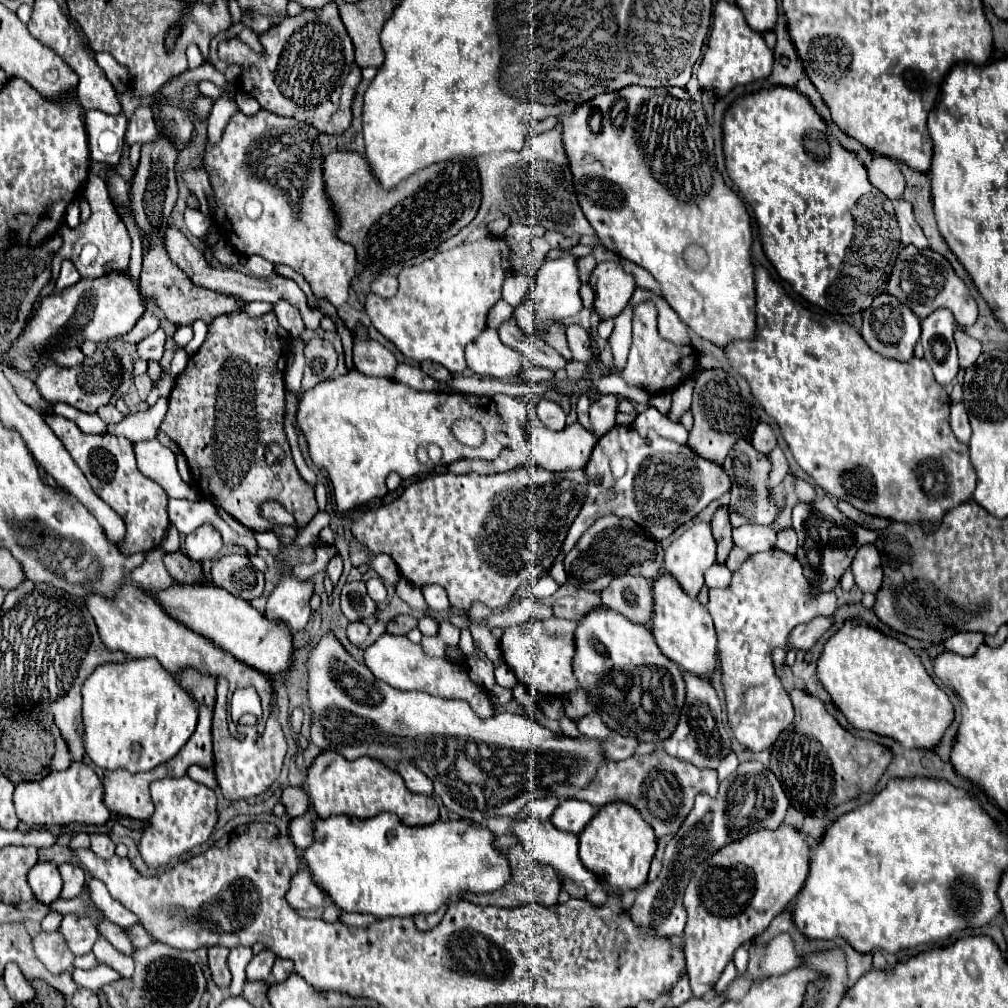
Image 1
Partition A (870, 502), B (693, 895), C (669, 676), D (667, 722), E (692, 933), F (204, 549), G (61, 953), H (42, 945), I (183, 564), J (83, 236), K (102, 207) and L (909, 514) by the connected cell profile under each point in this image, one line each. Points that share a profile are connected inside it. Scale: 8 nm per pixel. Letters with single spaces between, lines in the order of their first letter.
A L
B E
C D
F
G H
I
J K

